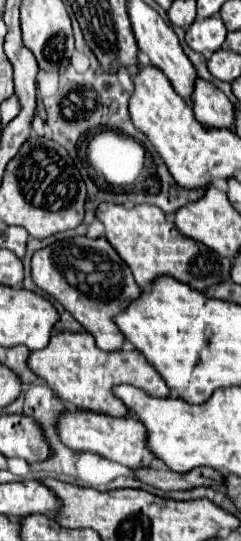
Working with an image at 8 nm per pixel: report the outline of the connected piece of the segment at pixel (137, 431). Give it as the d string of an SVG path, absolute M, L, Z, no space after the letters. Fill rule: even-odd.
M64 410L56 418L56 430L58 430L62 444L74 452L92 452L92 454L98 454L102 458L108 458L128 468L140 468L140 466L154 464L154 456L148 452L144 444L146 428L134 416L116 418L116 416L88 412L88 410Z

